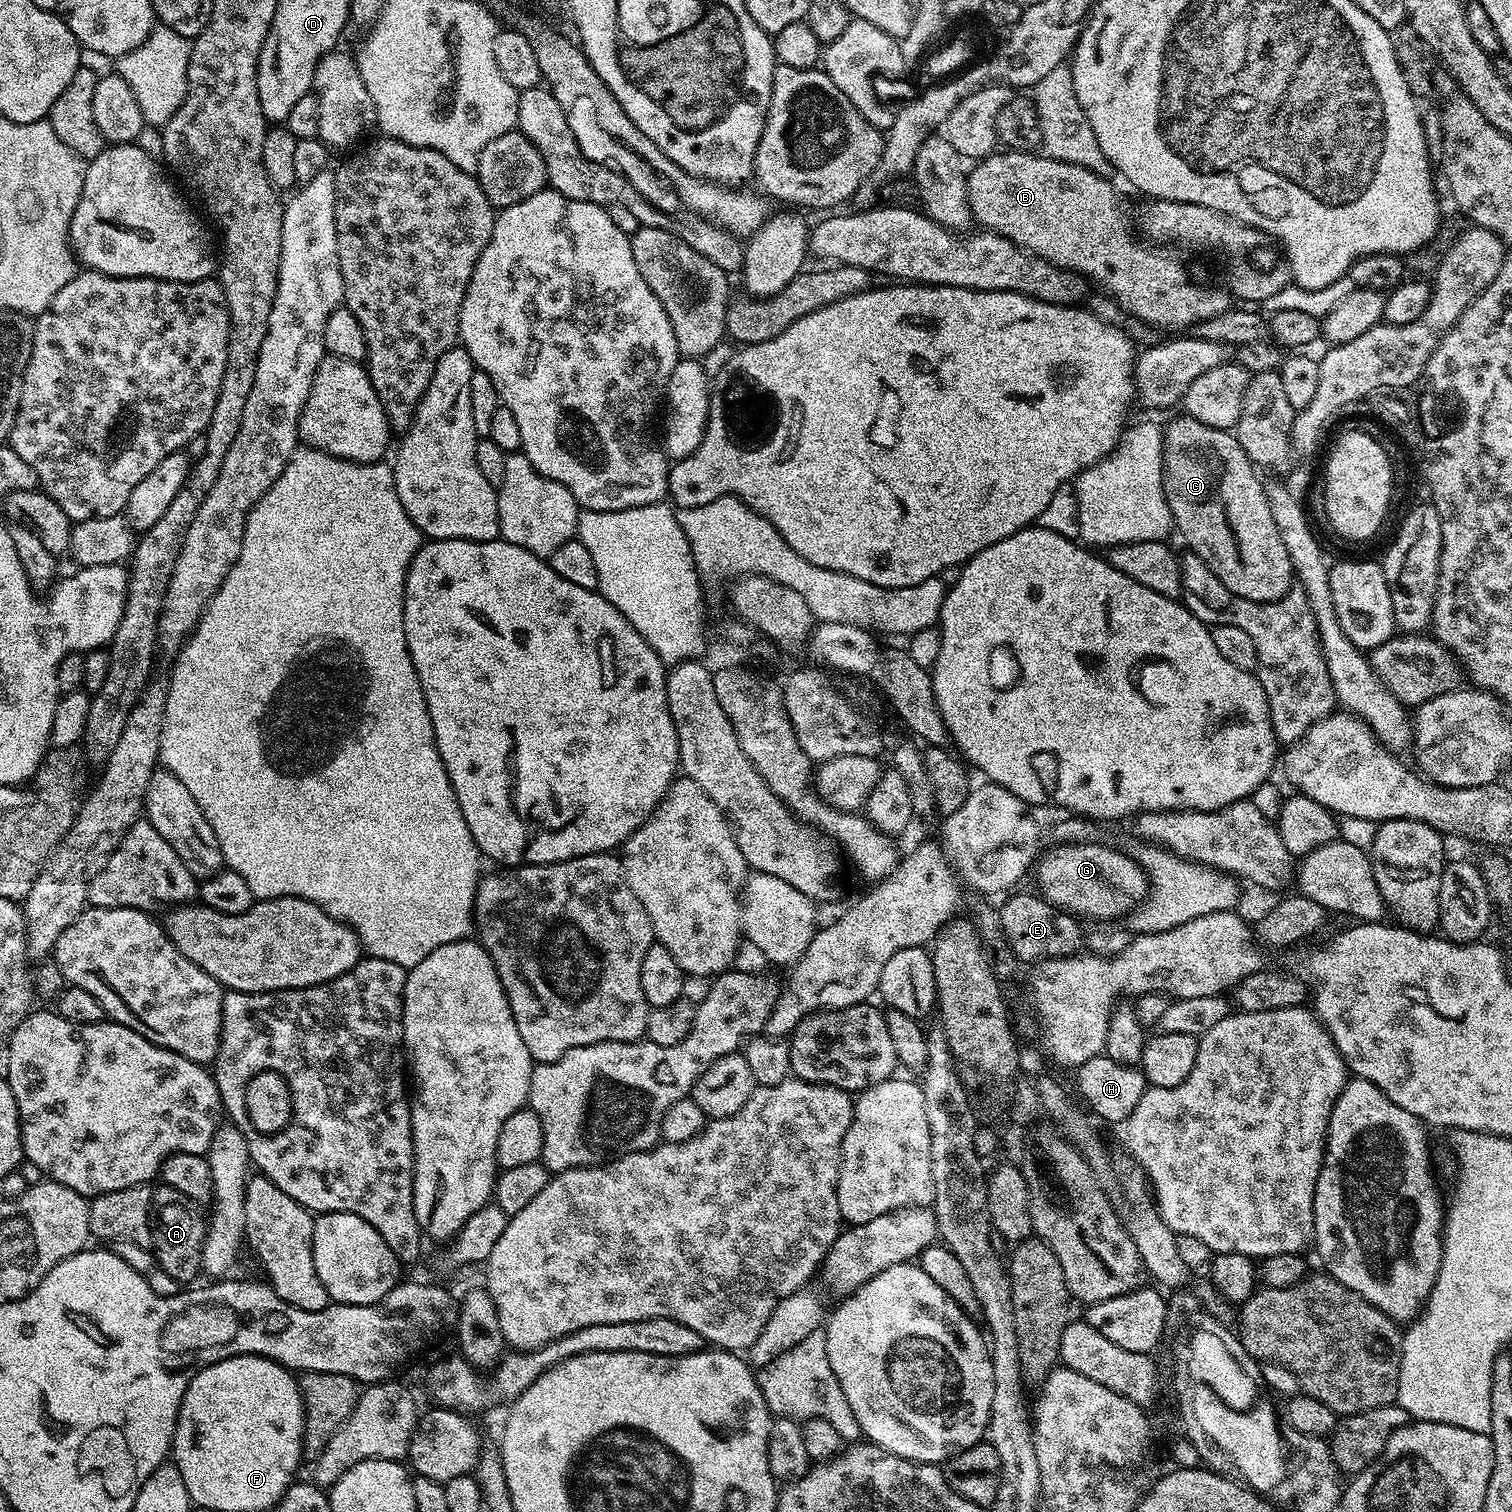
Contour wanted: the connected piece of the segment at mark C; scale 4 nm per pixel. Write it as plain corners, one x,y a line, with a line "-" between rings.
1180,414
1164,428
1164,493
1172,511
1172,522
1177,533
1184,535
1187,547
1202,558
1210,570
1234,596
1250,602
1273,604
1281,600
1294,587
1294,573
1290,554
1286,554
1286,542
1274,526
1274,514
1270,514
1270,502
1266,498
1265,481
1256,465
1246,458
1246,450
1229,429
1206,426
1193,416

